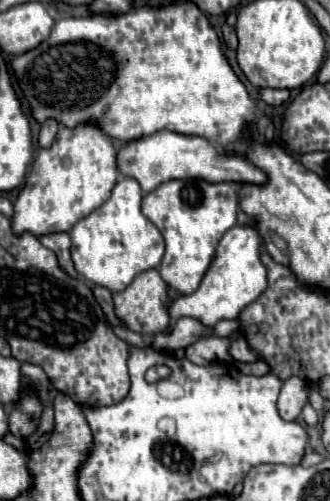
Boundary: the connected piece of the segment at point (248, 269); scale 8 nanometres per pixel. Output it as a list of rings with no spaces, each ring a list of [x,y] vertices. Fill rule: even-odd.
[[[235,224],[227,230],[201,286],[193,294],[181,296],[171,304],[171,320],[175,322],[177,318],[191,316],[207,326],[215,326],[219,320],[235,320],[239,312],[267,288],[267,270],[261,262],[261,250],[263,240],[255,224]]]

